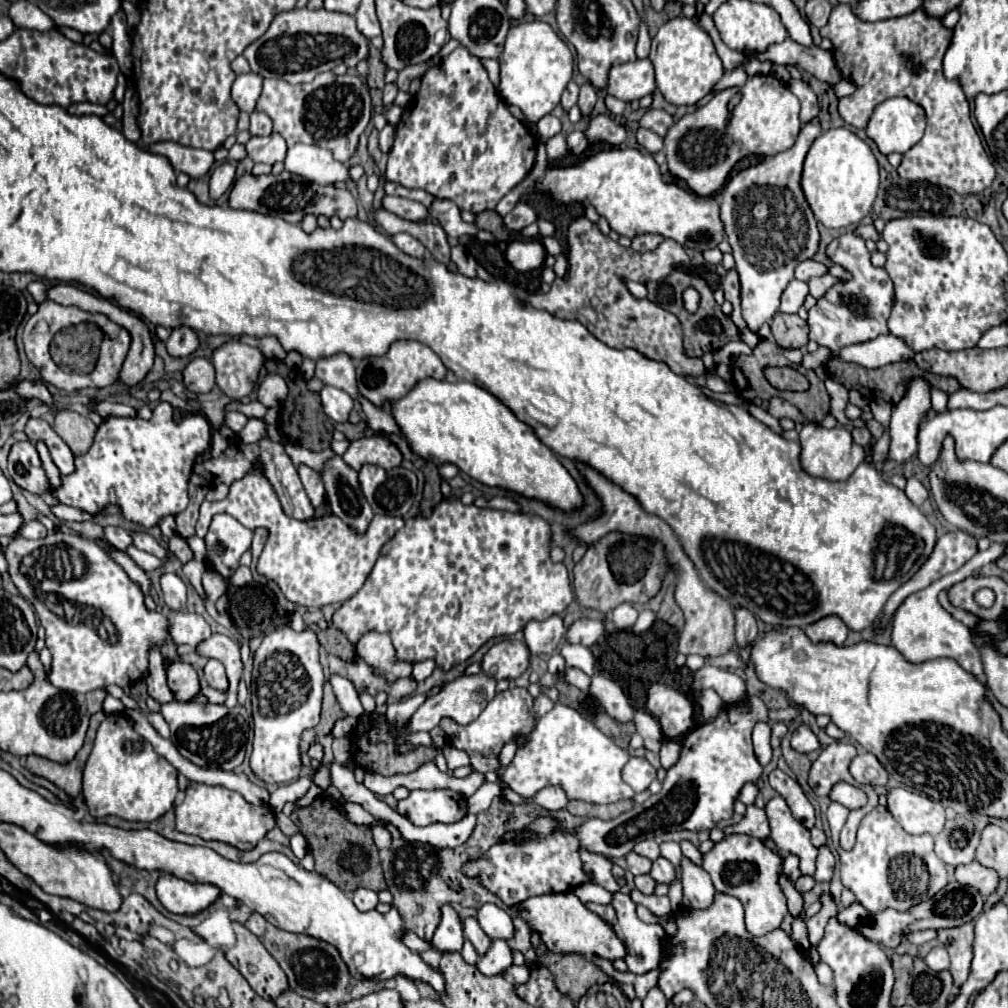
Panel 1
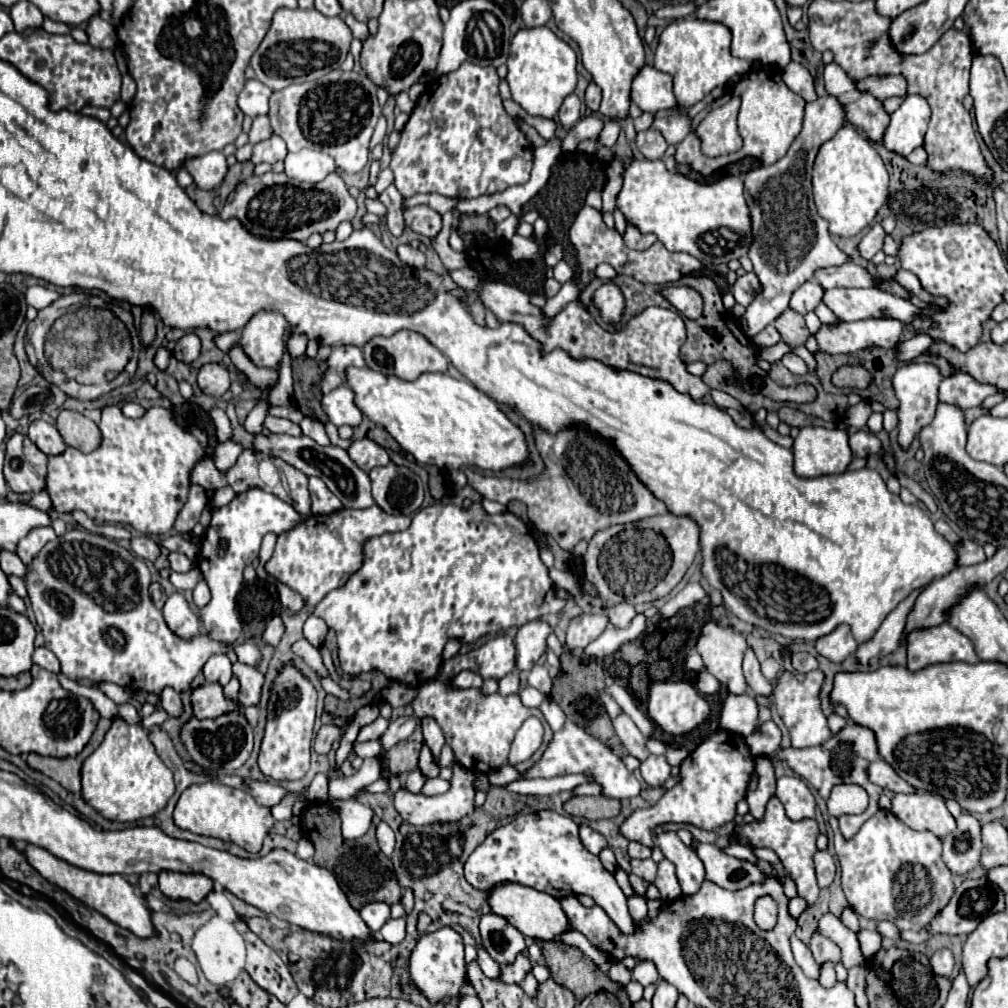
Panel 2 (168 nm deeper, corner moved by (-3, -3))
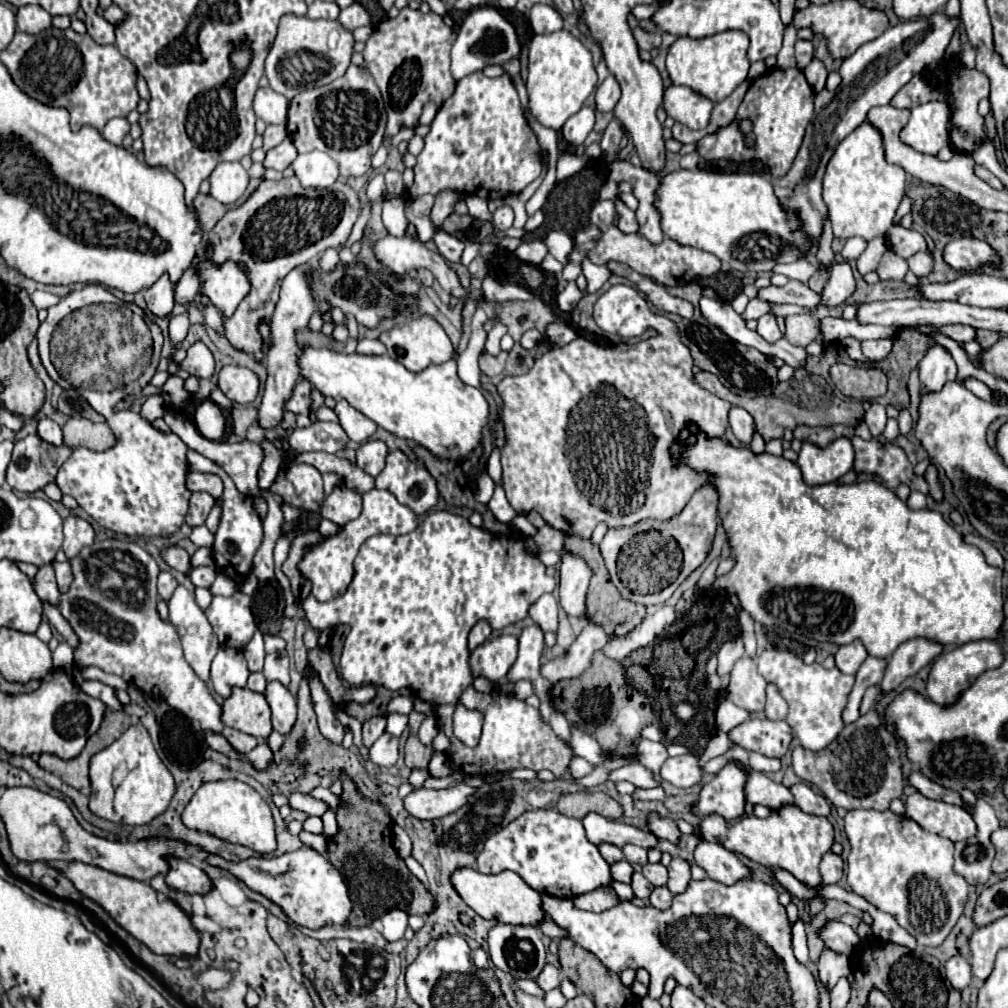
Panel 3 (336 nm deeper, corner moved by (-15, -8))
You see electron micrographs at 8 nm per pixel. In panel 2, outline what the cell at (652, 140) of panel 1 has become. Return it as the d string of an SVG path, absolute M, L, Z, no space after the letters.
M648 128L644 132L636 134L636 148L640 150L640 154L648 160L658 160L664 156L668 144L666 140L660 136L660 132L656 132L656 128Z

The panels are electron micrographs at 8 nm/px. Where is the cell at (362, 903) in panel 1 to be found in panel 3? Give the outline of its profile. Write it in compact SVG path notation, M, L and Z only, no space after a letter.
M394 909L392 913L386 913L382 917L382 935L388 941L398 941L404 937L404 931L408 927L408 913Z

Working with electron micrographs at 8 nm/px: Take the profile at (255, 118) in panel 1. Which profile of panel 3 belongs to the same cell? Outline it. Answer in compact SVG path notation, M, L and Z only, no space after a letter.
M268 125L264 131L264 151L270 151L272 147L280 145L288 137L286 127L282 125Z

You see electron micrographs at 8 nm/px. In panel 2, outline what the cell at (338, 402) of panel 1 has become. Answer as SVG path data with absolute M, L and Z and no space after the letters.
M338 386L322 396L322 410L334 426L358 426L362 412L354 402L354 392L348 386Z

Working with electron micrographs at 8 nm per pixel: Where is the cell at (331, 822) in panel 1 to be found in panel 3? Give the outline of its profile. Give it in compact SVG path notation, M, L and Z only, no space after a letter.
M342 775L342 787L348 789L348 805L340 805L336 811L340 831L328 839L328 857L332 865L342 873L352 899L352 913L348 917L350 927L366 927L374 919L392 909L402 909L410 915L428 915L436 907L434 895L408 871L404 861L392 843L392 819L388 809L372 799L360 795L350 777Z

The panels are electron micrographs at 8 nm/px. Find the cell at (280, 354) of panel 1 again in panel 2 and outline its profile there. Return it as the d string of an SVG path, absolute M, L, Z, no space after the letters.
M226 332L226 334L220 334L216 336L216 346L222 350L222 352L228 352L230 348L234 348L240 340L240 332Z

